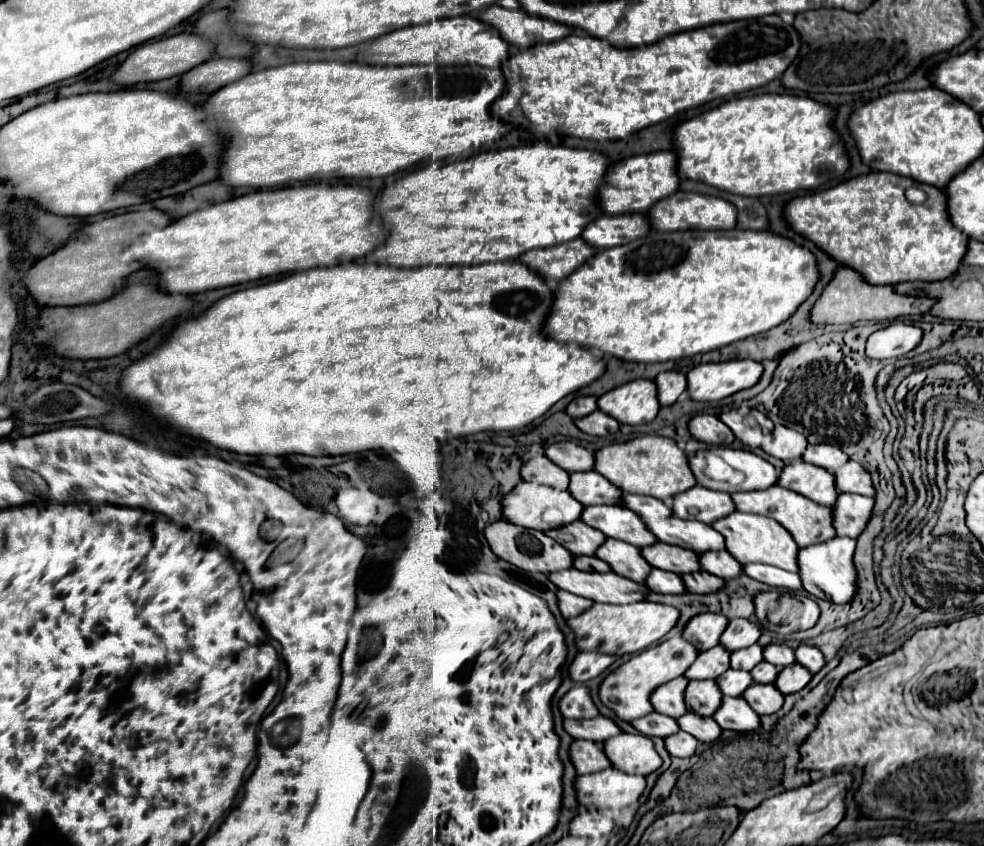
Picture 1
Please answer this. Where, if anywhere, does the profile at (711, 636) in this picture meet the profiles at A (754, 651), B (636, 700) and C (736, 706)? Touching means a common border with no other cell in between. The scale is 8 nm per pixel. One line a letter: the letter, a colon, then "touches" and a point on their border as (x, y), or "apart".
A: apart
B: touches (690, 643)
C: apart

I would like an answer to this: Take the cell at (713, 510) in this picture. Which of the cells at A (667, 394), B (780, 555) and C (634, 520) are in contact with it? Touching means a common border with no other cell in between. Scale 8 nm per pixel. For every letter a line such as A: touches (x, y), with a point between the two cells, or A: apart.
A: apart
B: touches (723, 516)
C: apart

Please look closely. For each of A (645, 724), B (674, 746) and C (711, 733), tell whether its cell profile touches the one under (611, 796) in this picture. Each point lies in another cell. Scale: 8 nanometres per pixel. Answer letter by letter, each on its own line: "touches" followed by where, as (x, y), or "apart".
A: apart
B: apart
C: apart

